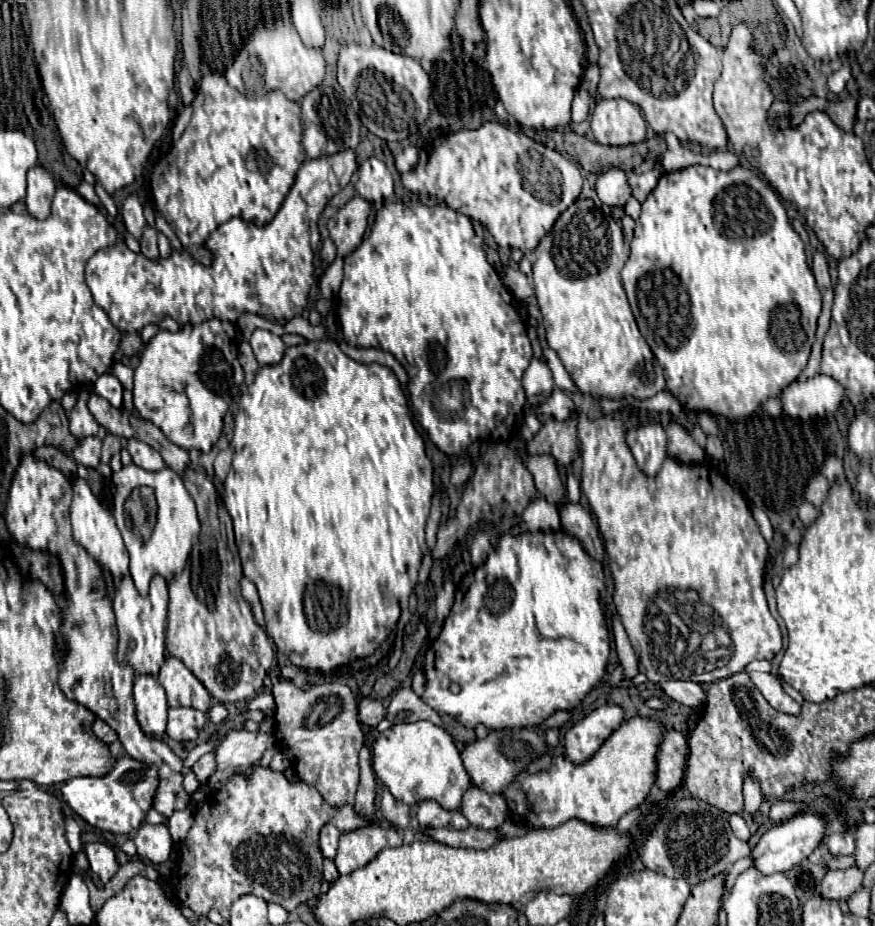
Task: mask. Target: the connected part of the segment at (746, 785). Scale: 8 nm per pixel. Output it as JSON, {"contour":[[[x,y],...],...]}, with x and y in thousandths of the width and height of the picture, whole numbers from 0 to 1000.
{"contour":[[[855,837],[849,846],[849,862],[851,878],[863,880],[869,873],[871,859],[865,841]]]}

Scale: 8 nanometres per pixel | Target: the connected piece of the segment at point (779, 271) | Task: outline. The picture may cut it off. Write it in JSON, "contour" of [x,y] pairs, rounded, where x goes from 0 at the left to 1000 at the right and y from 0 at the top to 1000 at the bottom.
{"contour":[[[792,178],[778,185],[758,187],[751,202],[742,208],[742,213],[733,221],[733,232],[726,243],[726,256],[721,260],[721,275],[710,293],[710,301],[717,314],[723,340],[728,344],[728,351],[735,364],[739,366],[744,379],[749,381],[753,394],[758,396],[762,422],[767,422],[783,442],[792,442],[792,444],[803,442],[817,448],[833,450],[833,452],[854,450],[863,446],[872,433],[877,433],[879,429],[888,429],[904,411],[913,407],[913,403],[922,394],[922,388],[931,368],[934,346],[938,338],[938,314],[922,286],[920,265],[915,256],[909,252],[909,247],[904,245],[899,228],[895,219],[890,217],[888,208],[874,195],[870,195],[861,185],[851,180],[824,185],[815,180]]]}

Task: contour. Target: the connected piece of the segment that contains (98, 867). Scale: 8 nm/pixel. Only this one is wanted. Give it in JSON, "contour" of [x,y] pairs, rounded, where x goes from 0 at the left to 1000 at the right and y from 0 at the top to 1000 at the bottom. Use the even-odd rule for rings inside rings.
{"contour":[[[74,880],[74,902],[79,904],[79,913],[86,921],[95,919],[99,923],[104,941],[111,943],[119,955],[128,949],[136,938],[128,915],[118,910],[93,910],[93,906],[90,906],[93,895],[86,889],[86,884],[79,880]],[[83,893],[88,893],[88,900],[83,897]]]}

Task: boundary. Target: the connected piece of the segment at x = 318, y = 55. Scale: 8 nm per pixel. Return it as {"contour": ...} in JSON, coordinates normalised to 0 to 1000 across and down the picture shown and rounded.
{"contour":[[[321,21],[321,23],[312,23],[307,27],[296,29],[287,40],[287,49],[289,49],[289,55],[296,59],[298,68],[303,70],[305,98],[321,96],[330,107],[342,109],[349,100],[353,100],[355,96],[367,92],[367,87],[371,83],[369,57],[367,57],[367,53],[349,51],[346,44],[342,42],[339,31],[335,29],[335,25]]]}

